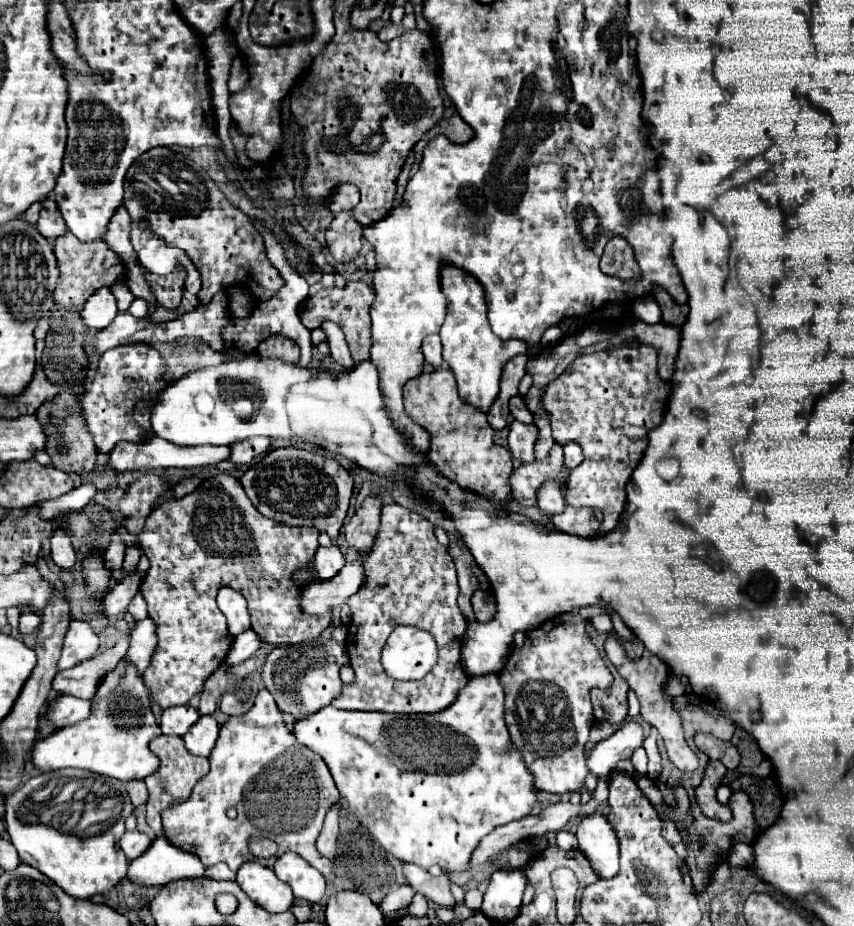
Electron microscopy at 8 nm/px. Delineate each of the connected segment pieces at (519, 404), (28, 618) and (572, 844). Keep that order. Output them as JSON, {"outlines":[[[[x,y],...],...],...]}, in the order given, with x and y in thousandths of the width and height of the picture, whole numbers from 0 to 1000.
{"outlines":[[[[608,427],[598,429],[598,433],[596,433],[596,446],[598,446],[601,452],[605,452],[605,455],[610,455],[610,457],[624,457],[624,450],[622,450],[622,446],[617,444],[615,433],[612,433]]],[[[36,660],[25,662],[25,668],[22,668],[22,681],[25,684],[39,684],[46,677],[48,677],[48,664],[46,662],[36,662]]],[[[655,897],[652,900],[652,915],[657,917],[676,917],[676,904],[671,900],[664,900],[664,897]]]]}

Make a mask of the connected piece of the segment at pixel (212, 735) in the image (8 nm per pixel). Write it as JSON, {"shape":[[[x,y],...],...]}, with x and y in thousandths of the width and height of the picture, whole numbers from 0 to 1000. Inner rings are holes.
{"shape":[[[235,772],[233,779],[214,794],[219,811],[226,815],[245,817],[252,800],[254,800],[254,792],[256,792],[254,779],[247,772]]]}

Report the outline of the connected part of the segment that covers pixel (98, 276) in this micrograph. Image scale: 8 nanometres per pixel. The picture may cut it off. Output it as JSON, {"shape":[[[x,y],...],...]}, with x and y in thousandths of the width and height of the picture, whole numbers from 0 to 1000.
{"shape":[[[76,252],[74,256],[62,260],[62,269],[69,282],[71,299],[64,312],[64,332],[74,334],[83,329],[97,329],[116,310],[130,308],[135,301],[144,301],[144,284],[137,273],[132,273],[123,260],[109,260],[107,265],[97,265],[85,252]]]}

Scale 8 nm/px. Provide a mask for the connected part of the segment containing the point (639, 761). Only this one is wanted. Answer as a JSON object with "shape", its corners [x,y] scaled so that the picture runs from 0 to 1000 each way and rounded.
{"shape":[[[748,807],[748,809],[741,813],[739,824],[741,824],[741,828],[744,828],[751,837],[758,837],[758,815],[755,815],[755,809],[753,809],[753,807]]]}

